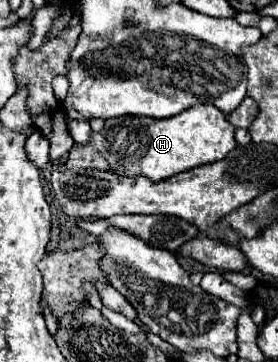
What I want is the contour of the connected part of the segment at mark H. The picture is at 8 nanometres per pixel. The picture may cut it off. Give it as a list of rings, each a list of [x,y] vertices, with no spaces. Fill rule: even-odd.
[[[195,105],[171,119],[117,117],[107,119],[101,133],[91,135],[89,145],[75,145],[67,155],[67,169],[103,169],[119,175],[145,175],[151,181],[163,181],[181,171],[223,159],[237,147],[235,127],[215,105]]]

